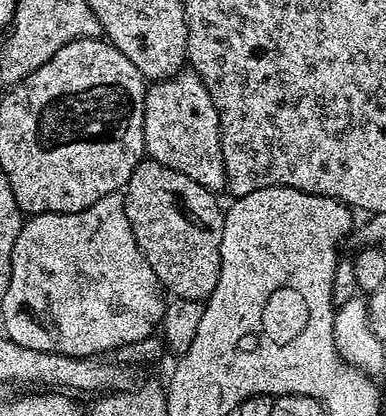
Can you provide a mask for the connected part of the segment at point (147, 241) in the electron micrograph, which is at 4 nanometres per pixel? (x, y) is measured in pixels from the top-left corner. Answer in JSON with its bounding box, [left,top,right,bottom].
[123,159,225,301]

